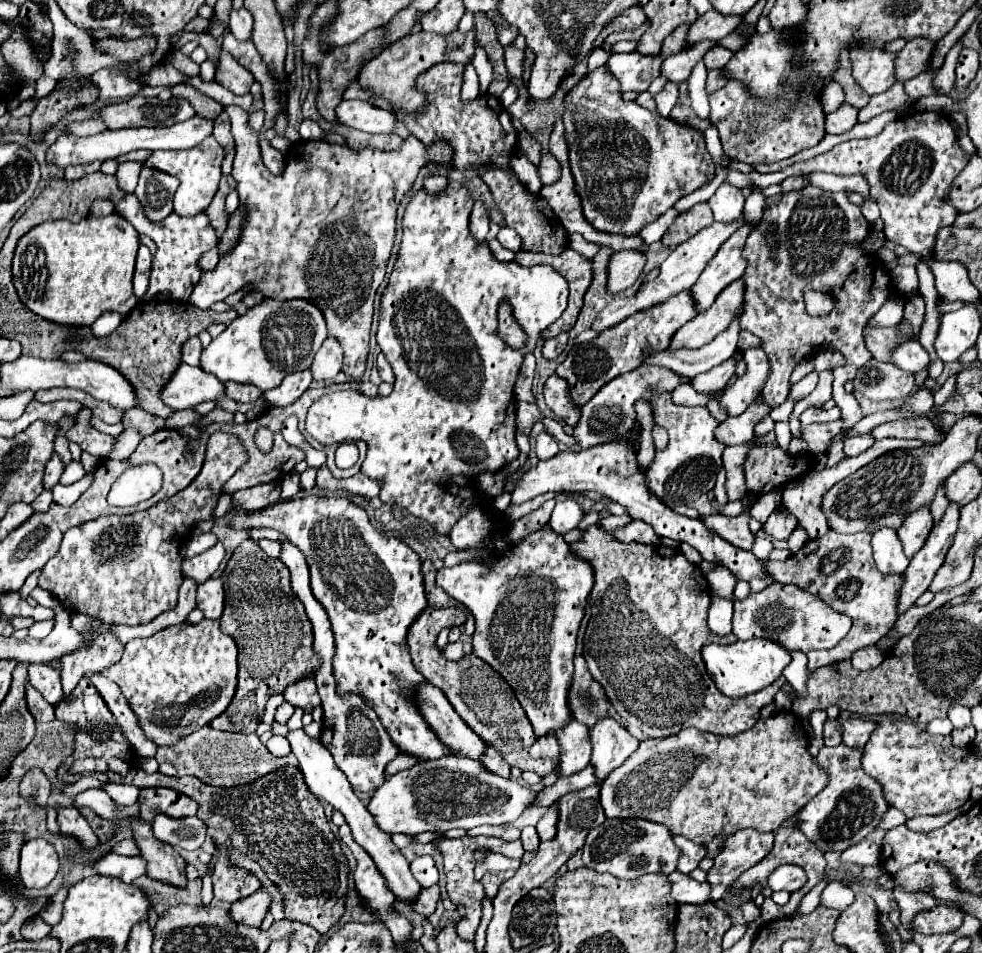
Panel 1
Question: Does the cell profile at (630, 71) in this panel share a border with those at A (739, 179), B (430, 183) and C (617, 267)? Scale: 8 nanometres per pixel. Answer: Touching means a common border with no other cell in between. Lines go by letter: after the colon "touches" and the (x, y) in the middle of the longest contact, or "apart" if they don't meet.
A: apart
B: apart
C: apart

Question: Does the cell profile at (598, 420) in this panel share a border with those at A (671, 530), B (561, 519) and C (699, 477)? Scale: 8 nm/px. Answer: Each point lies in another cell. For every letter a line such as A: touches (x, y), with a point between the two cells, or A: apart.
A: touches (612, 442)
B: apart
C: touches (658, 393)

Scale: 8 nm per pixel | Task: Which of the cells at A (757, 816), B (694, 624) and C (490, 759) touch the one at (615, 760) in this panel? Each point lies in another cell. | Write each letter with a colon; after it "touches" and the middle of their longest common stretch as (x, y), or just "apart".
A: touches (620, 764)
B: touches (631, 734)
C: apart

